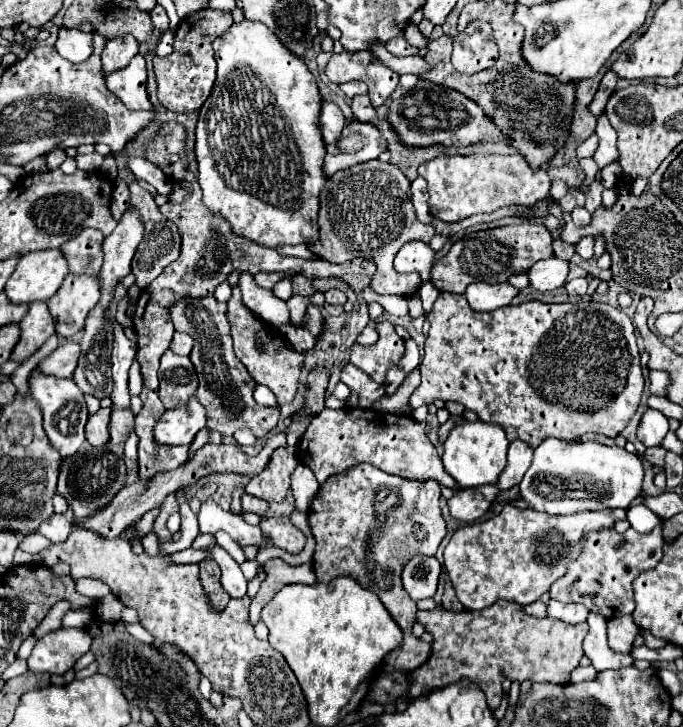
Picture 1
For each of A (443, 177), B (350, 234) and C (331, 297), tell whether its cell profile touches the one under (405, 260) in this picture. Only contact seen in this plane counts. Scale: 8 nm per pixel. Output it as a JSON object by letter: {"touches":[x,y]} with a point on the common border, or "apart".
{"A":"apart","B":{"touches":[398,251]},"C":"apart"}

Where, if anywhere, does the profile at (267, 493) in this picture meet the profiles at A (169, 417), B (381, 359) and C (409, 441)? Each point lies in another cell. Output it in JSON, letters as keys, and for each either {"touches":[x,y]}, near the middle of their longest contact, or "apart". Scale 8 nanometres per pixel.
{"A":"apart","B":"apart","C":{"touches":[297,455]}}

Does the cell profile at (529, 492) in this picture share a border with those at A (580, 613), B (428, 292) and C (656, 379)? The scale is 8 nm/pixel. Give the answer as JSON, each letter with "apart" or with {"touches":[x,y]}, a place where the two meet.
{"A":"apart","B":"apart","C":"apart"}

